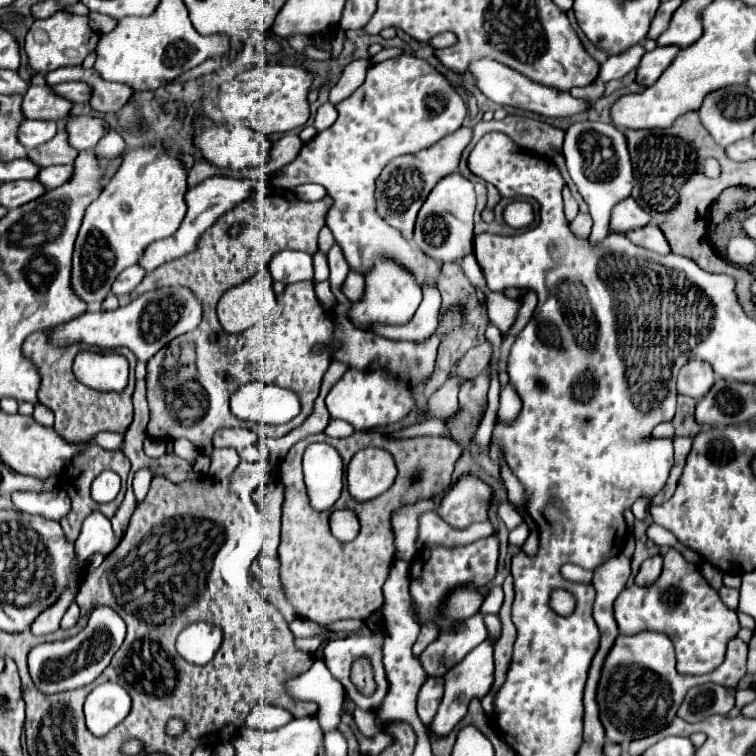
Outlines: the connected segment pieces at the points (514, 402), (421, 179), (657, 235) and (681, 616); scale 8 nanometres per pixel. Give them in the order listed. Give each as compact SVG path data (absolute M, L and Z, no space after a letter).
M509 381L501 389L501 397L499 397L499 419L505 421L505 423L509 423L509 421L513 421L517 417L519 409L521 409L521 399L519 399L519 395L515 391L515 385Z
M459 127L455 133L443 137L441 141L437 141L435 145L431 145L427 149L421 149L411 155L395 157L393 161L387 163L387 167L377 177L377 181L375 181L377 213L385 223L399 229L407 241L411 241L411 237L413 237L413 225L415 225L417 211L421 209L429 191L435 187L435 183L441 177L445 177L447 173L453 173L457 169L459 157L463 153L463 149L469 145L471 135L473 135L471 127Z
M645 225L645 227L639 227L639 229L631 229L631 233L627 231L625 233L629 237L631 243L639 245L639 247L645 247L645 249L651 249L655 253L669 253L669 245L661 233L661 229L657 225Z
M669 549L665 553L661 577L649 585L631 585L621 591L615 601L615 621L619 635L635 635L641 631L661 631L671 637L677 653L677 671L703 675L721 665L725 645L739 631L737 613L727 609L719 593L705 581L697 565L685 561L681 553Z

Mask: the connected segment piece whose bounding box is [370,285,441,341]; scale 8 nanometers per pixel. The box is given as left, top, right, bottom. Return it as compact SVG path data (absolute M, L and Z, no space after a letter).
M423 285L423 301L407 325L391 326L376 323L371 326L370 331L389 339L405 339L405 341L427 339L427 335L435 331L439 307L441 307L441 295L435 289L435 285Z

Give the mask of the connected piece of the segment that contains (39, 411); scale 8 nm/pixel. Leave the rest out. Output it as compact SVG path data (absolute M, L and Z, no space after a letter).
M39 403L35 405L33 419L35 419L37 423L41 423L43 427L53 427L53 413L51 413L51 409L47 409L47 407L39 405Z

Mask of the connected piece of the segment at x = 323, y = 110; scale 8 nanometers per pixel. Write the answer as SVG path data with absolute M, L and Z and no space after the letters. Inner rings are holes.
M323 103L319 109L317 109L317 115L315 115L315 121L313 121L313 127L317 129L317 133L329 129L337 119L337 111L331 103Z

